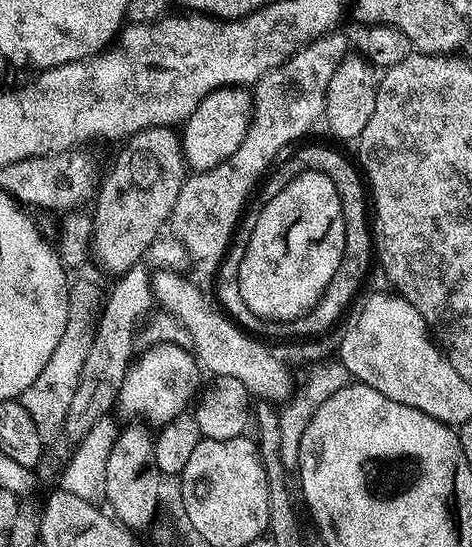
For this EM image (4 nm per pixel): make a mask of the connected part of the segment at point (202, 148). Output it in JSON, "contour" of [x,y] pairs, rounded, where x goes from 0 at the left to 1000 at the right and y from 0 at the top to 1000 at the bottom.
{"contour":[[[523,159],[464,161],[398,210],[386,229],[386,261],[396,305],[415,314],[434,314],[487,289],[534,221],[534,168]]]}

